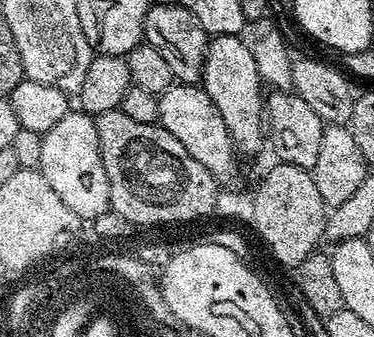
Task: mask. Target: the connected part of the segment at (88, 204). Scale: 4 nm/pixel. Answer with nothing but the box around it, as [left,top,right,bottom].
[38,110,111,219]

